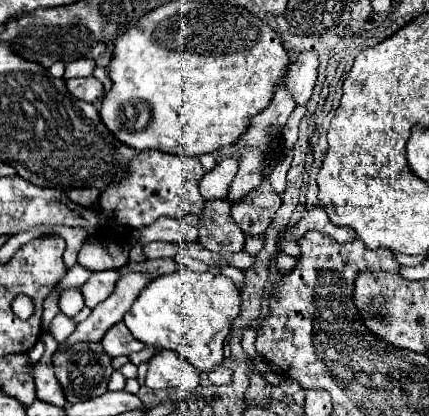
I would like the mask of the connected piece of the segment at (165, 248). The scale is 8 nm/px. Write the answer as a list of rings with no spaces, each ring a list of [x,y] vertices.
[[[154,241],[143,247],[143,253],[147,260],[173,258],[178,251],[177,243],[164,241]]]

